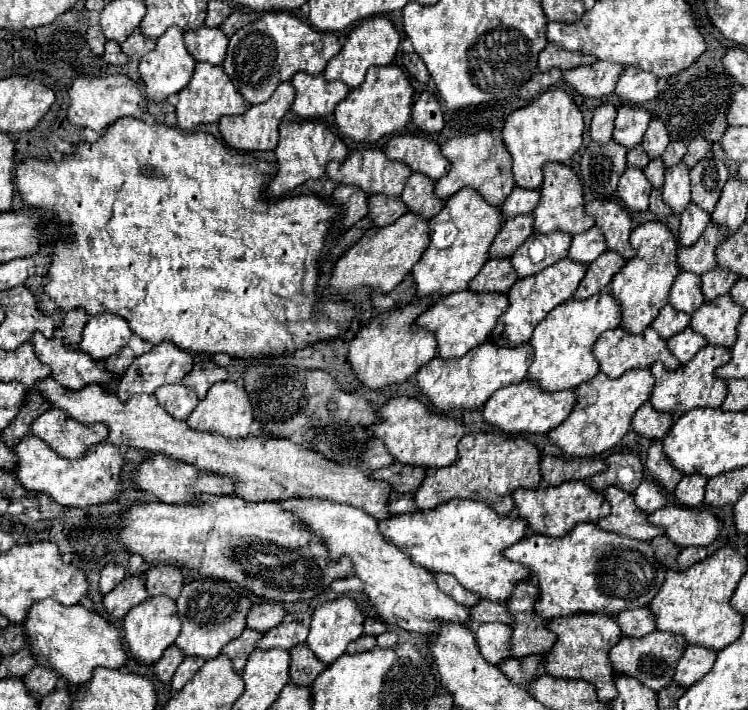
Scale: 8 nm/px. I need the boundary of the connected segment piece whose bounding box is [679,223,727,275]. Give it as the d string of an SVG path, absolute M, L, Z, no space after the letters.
M709 223L695 245L679 249L679 269L691 271L691 273L697 273L697 275L711 271L717 265L715 247L725 237L727 237L727 229L723 229L715 223Z

